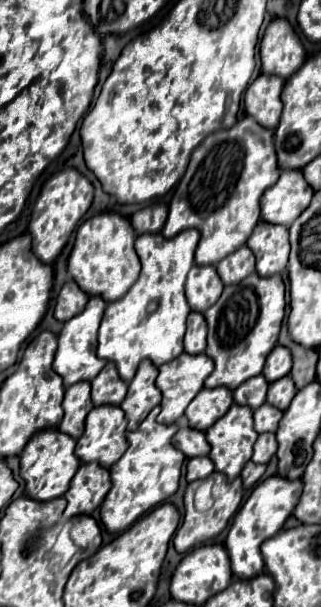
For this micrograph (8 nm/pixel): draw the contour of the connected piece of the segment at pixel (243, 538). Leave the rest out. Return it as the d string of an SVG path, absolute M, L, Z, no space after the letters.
M278 475L268 477L260 485L256 485L252 495L246 499L242 509L236 513L224 545L226 545L226 551L232 561L232 573L238 579L252 579L264 571L260 545L262 545L262 541L270 539L272 535L276 535L282 529L284 521L292 515L298 499L302 495L302 487L304 485L300 479L290 481L290 479L278 477Z

